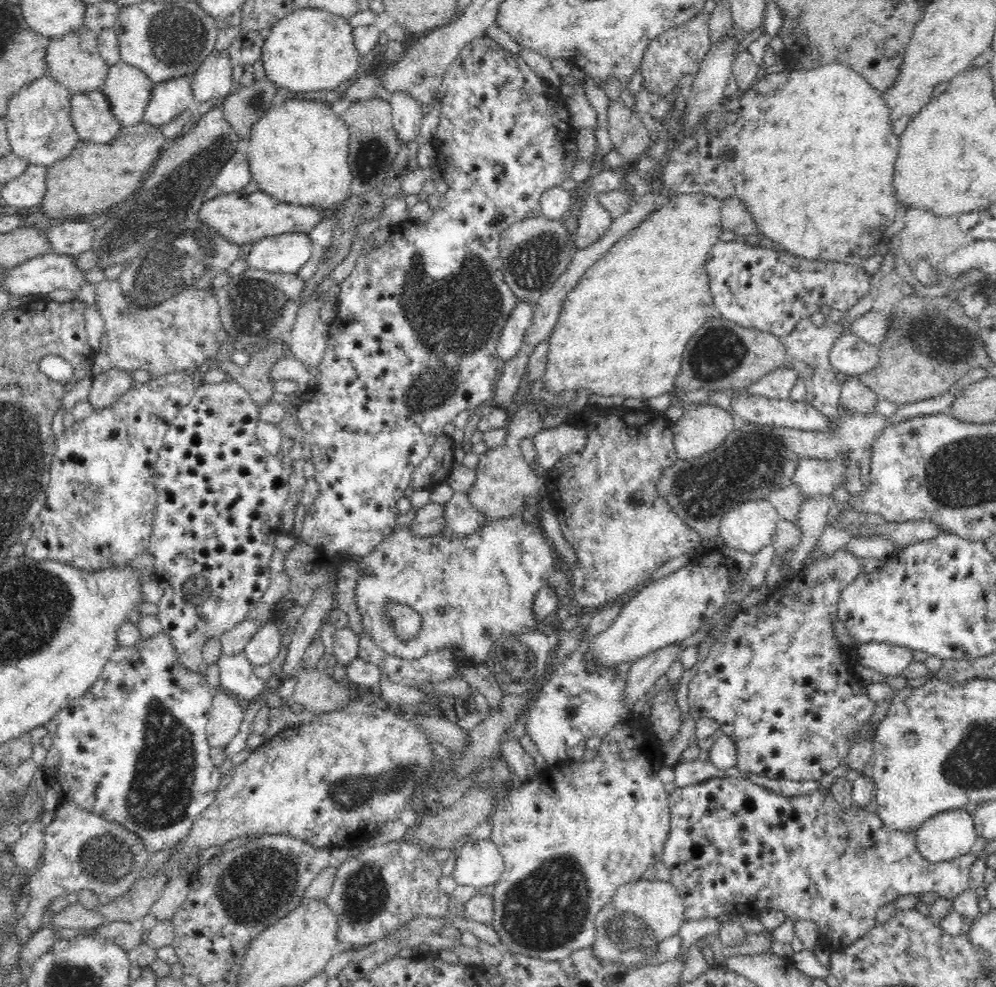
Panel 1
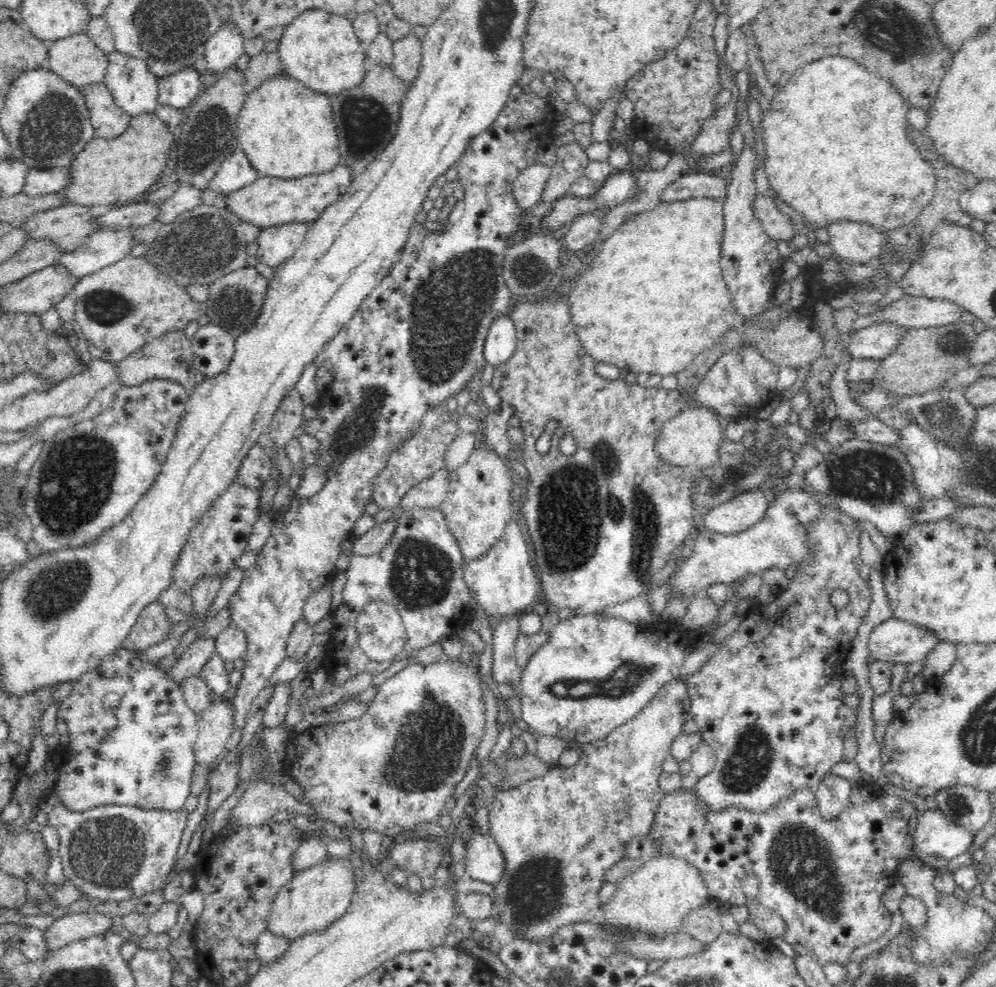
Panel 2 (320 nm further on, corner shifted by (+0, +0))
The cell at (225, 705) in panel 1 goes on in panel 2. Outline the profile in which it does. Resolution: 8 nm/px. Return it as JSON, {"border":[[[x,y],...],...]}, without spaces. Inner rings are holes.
{"border":[[[221,699],[214,701],[199,718],[199,733],[193,744],[196,762],[211,767],[224,754],[224,745],[234,731],[231,706]]]}

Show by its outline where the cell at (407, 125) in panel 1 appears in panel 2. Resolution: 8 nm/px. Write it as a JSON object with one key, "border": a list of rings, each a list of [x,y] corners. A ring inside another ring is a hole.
{"border":[[[414,32],[393,42],[393,64],[395,74],[407,85],[412,86],[422,62],[421,42]]]}

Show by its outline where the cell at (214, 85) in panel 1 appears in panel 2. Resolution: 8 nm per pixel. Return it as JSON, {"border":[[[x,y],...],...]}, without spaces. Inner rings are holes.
{"border":[[[223,20],[220,28],[207,40],[204,58],[208,63],[209,74],[219,77],[220,74],[224,74],[224,70],[236,65],[238,58],[245,53],[243,46],[246,40],[244,40],[240,32],[241,30],[238,29],[232,20]]]}

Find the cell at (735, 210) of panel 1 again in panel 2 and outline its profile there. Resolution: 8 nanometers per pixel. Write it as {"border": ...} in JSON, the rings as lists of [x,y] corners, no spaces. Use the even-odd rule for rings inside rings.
{"border":[[[758,194],[754,205],[754,213],[771,239],[784,240],[789,244],[790,240],[799,233],[790,217],[776,207],[772,198]]]}

